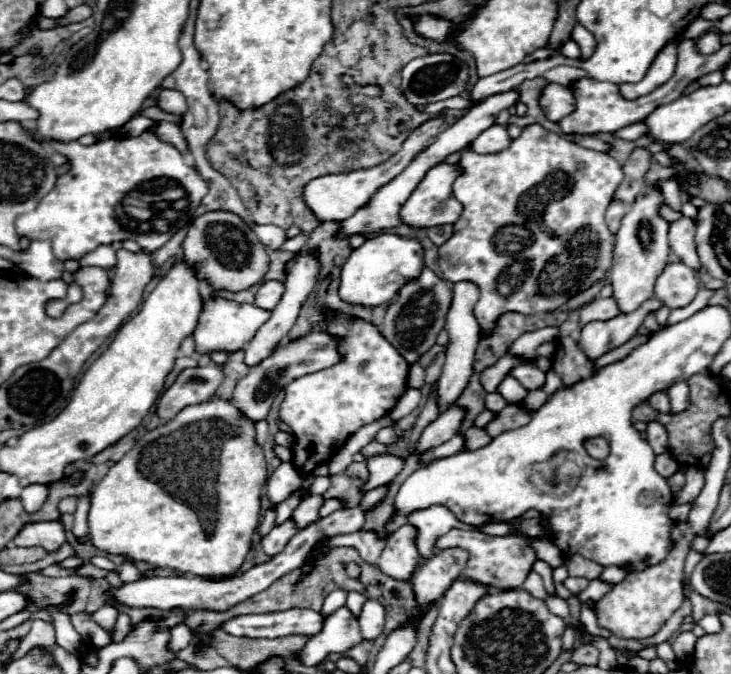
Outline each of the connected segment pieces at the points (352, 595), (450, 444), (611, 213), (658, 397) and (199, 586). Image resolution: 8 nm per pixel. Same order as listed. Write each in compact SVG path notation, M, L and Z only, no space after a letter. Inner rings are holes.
M350 591L350 593L348 593L348 603L346 603L346 607L348 607L354 615L358 615L360 609L362 609L362 605L364 605L364 601L366 601L366 597L364 597L362 593Z
M450 439L450 441L442 443L440 447L428 451L428 453L424 455L424 459L442 459L442 457L450 457L450 455L462 451L462 447L464 447L464 439Z
M612 201L608 211L606 211L606 223L608 223L608 229L612 231L612 235L616 235L616 231L620 229L620 219L624 217L624 213L628 211L628 207L620 201Z
M658 391L658 393L652 395L648 401L650 401L650 405L652 405L656 411L660 411L660 413L670 413L670 399L668 399L668 395L666 395L664 391Z
M384 487L372 489L364 495L362 499L362 507L360 509L340 509L328 517L320 517L316 523L310 523L308 527L300 529L284 547L284 551L280 551L278 555L270 557L270 561L254 565L248 571L238 571L236 575L228 575L228 579L200 579L196 575L180 575L180 577L152 577L152 579L140 579L134 583L126 583L120 589L112 591L112 599L114 601L122 601L130 607L156 607L160 611L168 611L174 607L182 607L182 609L216 609L216 611L226 611L228 607L246 601L248 597L268 589L276 579L280 579L282 575L290 573L292 569L300 567L304 563L304 559L308 559L308 551L312 551L312 547L316 547L316 543L320 543L320 539L324 539L324 543L330 543L332 535L344 535L344 533L354 533L358 529L362 529L364 525L364 511L372 509L382 497L386 495Z

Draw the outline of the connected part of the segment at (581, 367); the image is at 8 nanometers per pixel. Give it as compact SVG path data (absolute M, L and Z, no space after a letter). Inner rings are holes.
M562 337L558 341L558 351L552 359L552 367L556 375L562 379L564 387L570 387L580 379L588 379L596 373L594 361L588 359L576 345L576 341L570 337Z

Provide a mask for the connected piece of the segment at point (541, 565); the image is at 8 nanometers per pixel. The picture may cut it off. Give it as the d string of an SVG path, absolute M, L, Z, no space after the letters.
M536 559L536 563L532 565L532 569L544 579L544 587L548 593L554 593L554 585L552 585L552 567L548 563L544 563L542 559Z

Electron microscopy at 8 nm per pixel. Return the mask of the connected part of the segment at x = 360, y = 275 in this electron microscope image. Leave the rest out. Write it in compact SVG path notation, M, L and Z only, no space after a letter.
M394 233L370 235L358 249L350 253L340 273L338 295L346 303L354 305L382 305L388 303L398 289L420 275L422 261L422 245L416 239L406 239Z

